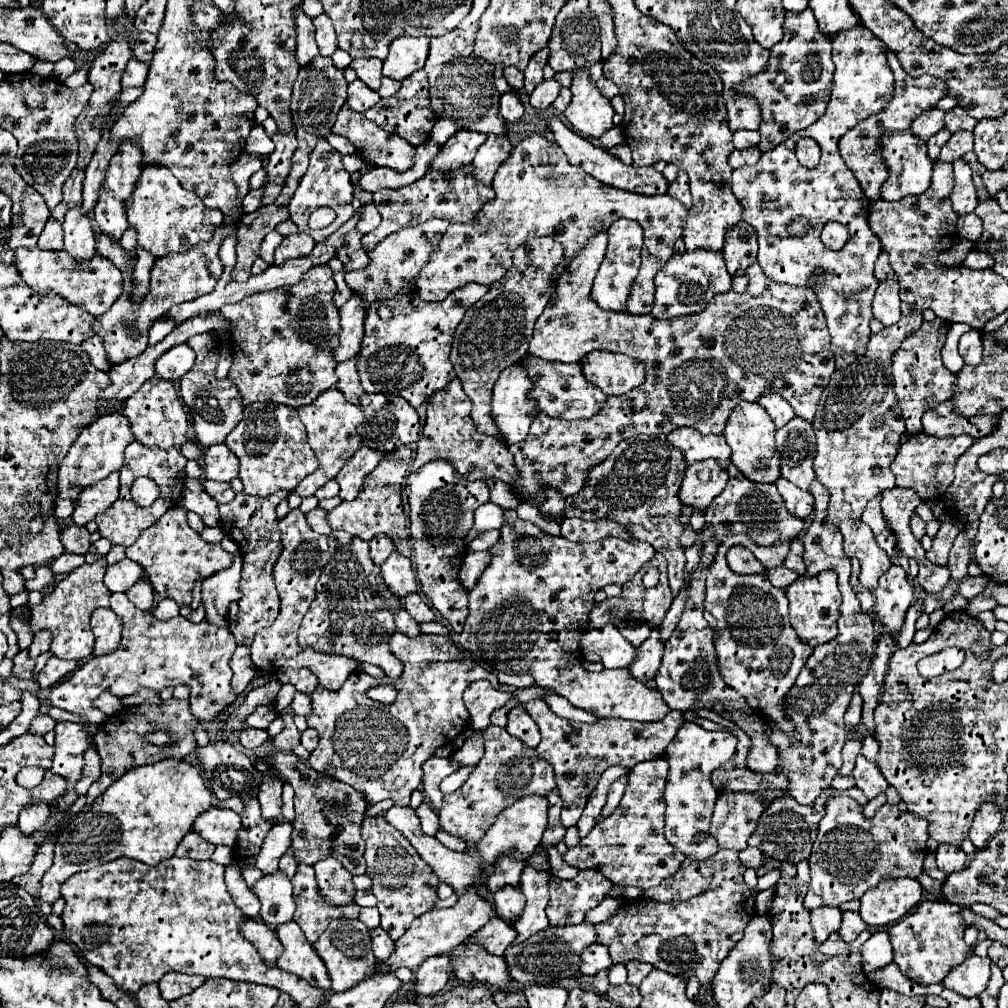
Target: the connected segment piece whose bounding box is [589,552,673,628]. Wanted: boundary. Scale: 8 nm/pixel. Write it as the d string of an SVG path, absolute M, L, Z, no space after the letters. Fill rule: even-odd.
M657 552L629 582L623 584L623 594L621 594L619 598L605 598L603 602L599 602L599 604L593 606L589 626L601 628L603 624L609 622L609 616L615 616L615 618L619 618L619 620L647 622L651 628L655 628L655 626L659 626L659 624L663 622L663 618L665 618L665 614L667 614L669 606L671 606L671 600L673 600L673 596L671 596L671 590L669 590L669 584L667 584L667 562L665 562L665 558ZM651 566L657 566L657 568L661 570L661 580L659 580L659 584L657 584L655 588L645 588L643 582L641 582L641 576L643 576L645 570L651 568Z

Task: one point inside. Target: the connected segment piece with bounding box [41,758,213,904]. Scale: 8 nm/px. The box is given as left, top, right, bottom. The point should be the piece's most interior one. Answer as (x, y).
(145, 814)

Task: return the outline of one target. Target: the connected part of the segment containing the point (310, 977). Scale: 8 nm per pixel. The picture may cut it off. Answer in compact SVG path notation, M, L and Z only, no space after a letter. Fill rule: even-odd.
M287 922L279 924L275 932L285 948L277 960L277 966L297 974L299 978L307 980L311 986L329 990L329 974L325 970L325 964L321 962L321 958L317 958L317 952L307 942L301 928L295 922Z

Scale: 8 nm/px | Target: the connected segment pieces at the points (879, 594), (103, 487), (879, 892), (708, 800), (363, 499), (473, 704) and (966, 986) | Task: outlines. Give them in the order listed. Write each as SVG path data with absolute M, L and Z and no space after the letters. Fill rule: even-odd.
M891 566L881 578L875 590L875 612L883 626L897 634L903 628L905 614L915 602L915 592L907 582L907 574L901 566Z
M113 472L111 476L93 482L91 486L81 490L81 494L75 500L75 510L71 514L71 520L77 526L85 526L87 522L95 520L97 514L111 508L117 498L119 498L119 474Z
M897 878L897 882L893 882L893 880L881 880L879 886L867 890L863 894L859 914L861 914L863 922L869 928L885 928L885 926L891 926L897 920L901 920L913 906L917 906L919 900L921 900L921 894L923 894L923 888L913 878Z
M665 786L665 838L671 846L681 850L691 860L707 860L713 856L717 848L717 840L709 836L709 840L695 840L699 834L709 834L711 814L717 800L715 786Z
M401 446L401 450L395 450L393 454L387 454L385 458L381 458L377 468L365 478L361 496L351 502L341 502L337 508L333 508L327 514L329 526L333 530L345 530L365 542L369 542L379 534L389 536L393 542L401 538L409 538L407 520L403 512L403 502L401 502L401 486L405 476L409 474L409 460L413 460L413 452L409 446Z
M487 680L473 682L463 694L465 706L471 714L471 728L473 730L487 728L491 712L497 708L503 708L509 698L511 698L511 694L495 690Z
M971 954L959 966L953 968L942 983L946 988L967 998L978 997L987 988L991 976L989 966L991 966L989 956L979 958Z

